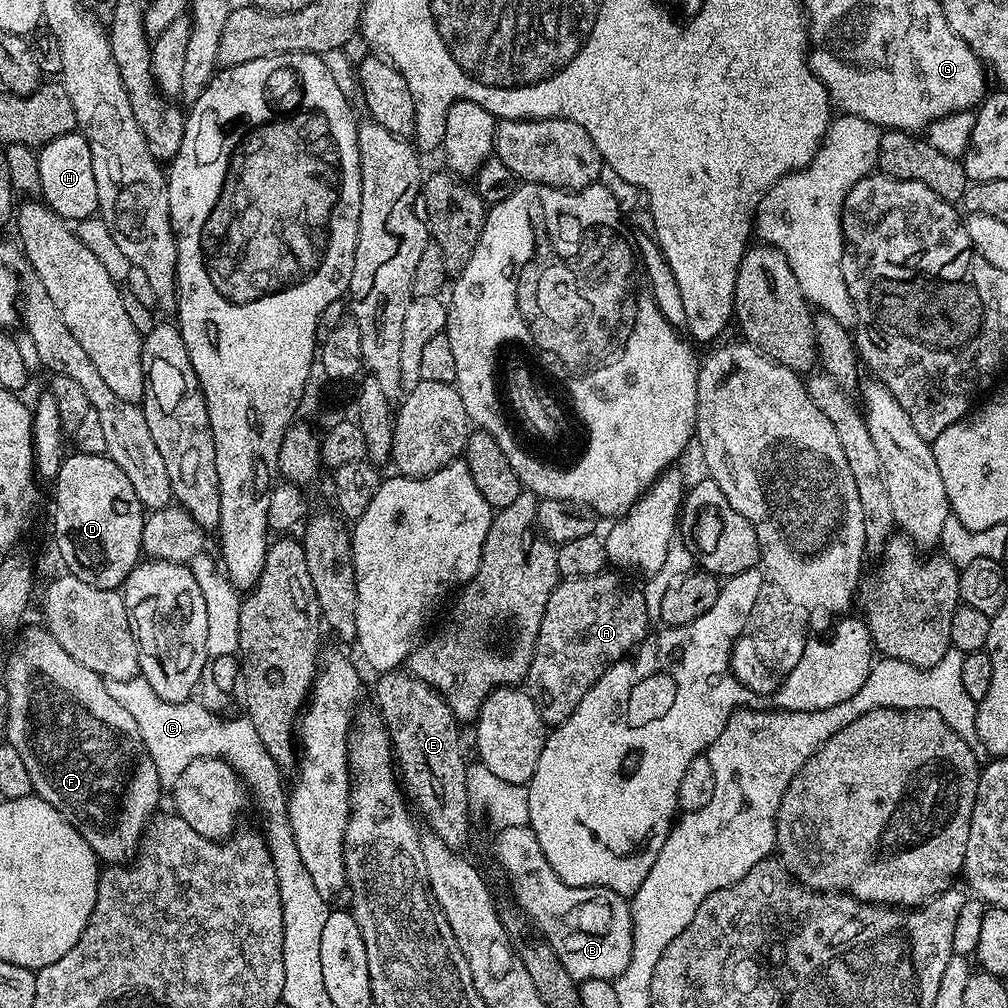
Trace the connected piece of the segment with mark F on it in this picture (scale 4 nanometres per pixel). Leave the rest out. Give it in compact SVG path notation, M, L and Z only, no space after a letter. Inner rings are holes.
M39 627L25 630L24 637L21 638L20 645L17 646L16 653L12 656L12 661L4 668L2 682L6 686L6 710L2 716L3 719L8 719L4 724L4 732L8 735L5 736L6 743L14 746L14 750L18 750L18 755L21 756L22 763L26 766L26 774L30 774L33 793L46 802L50 802L50 806L54 806L54 810L58 810L58 814L62 814L62 818L66 818L66 822L70 822L70 826L74 826L74 830L78 830L81 841L88 844L90 850L94 850L96 859L108 866L127 865L130 858L135 857L150 821L157 815L156 807L160 804L162 774L156 769L156 763L150 758L150 754L142 742L138 722L134 722L132 715L123 706L118 706L114 694L110 694L104 677L94 674L94 670L86 670L86 666L82 666L82 662L70 658L70 654L66 654L66 650L62 650L62 646L58 646L58 638L50 635L47 627Z

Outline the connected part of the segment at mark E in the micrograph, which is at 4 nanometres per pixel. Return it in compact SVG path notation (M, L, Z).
M385 672L375 679L376 704L380 707L381 716L379 719L392 737L394 756L402 771L407 795L416 799L417 810L432 827L429 828L431 835L442 838L446 846L464 850L468 844L468 835L472 832L472 824L468 821L469 765L466 763L466 755L458 750L461 725L443 696L411 672Z

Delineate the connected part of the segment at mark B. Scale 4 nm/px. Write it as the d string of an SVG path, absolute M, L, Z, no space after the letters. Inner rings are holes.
M500 828L498 834L496 860L504 867L512 883L515 907L532 921L537 933L547 940L554 954L562 958L562 966L566 966L577 982L588 979L616 981L626 966L630 966L632 957L632 909L629 901L609 888L575 888L562 882L562 878L554 874L550 862L546 862L546 854L542 854L542 846L538 846L538 838L531 828Z

